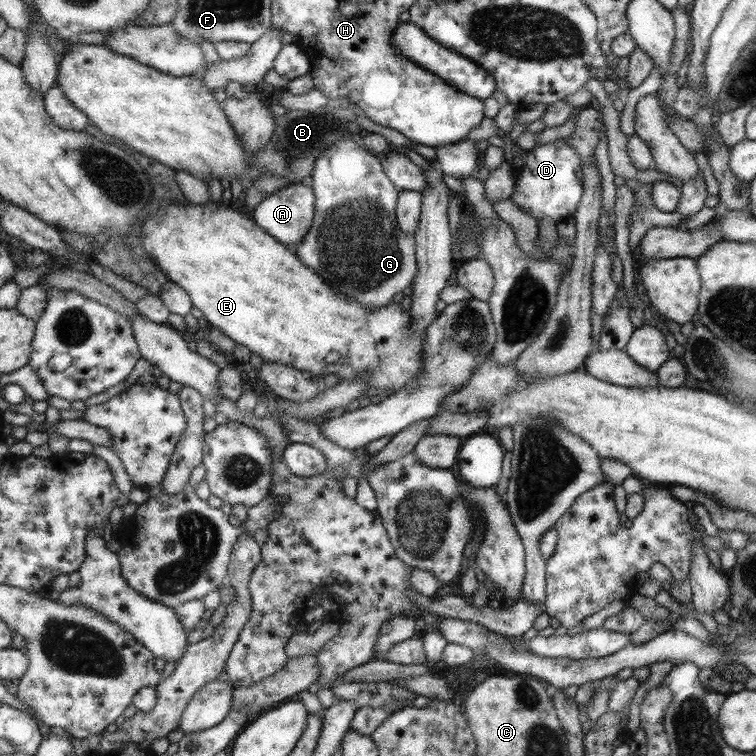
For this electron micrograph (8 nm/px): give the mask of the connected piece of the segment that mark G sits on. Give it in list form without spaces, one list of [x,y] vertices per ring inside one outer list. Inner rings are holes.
[[[339,136],[343,140],[324,146],[322,155],[315,160],[311,177],[314,196],[312,226],[304,234],[301,244],[292,248],[297,258],[315,274],[351,300],[362,304],[367,310],[380,308],[389,303],[389,298],[407,288],[416,276],[416,244],[414,236],[406,235],[395,222],[397,190],[388,175],[381,172],[377,158],[365,152],[357,139]]]

